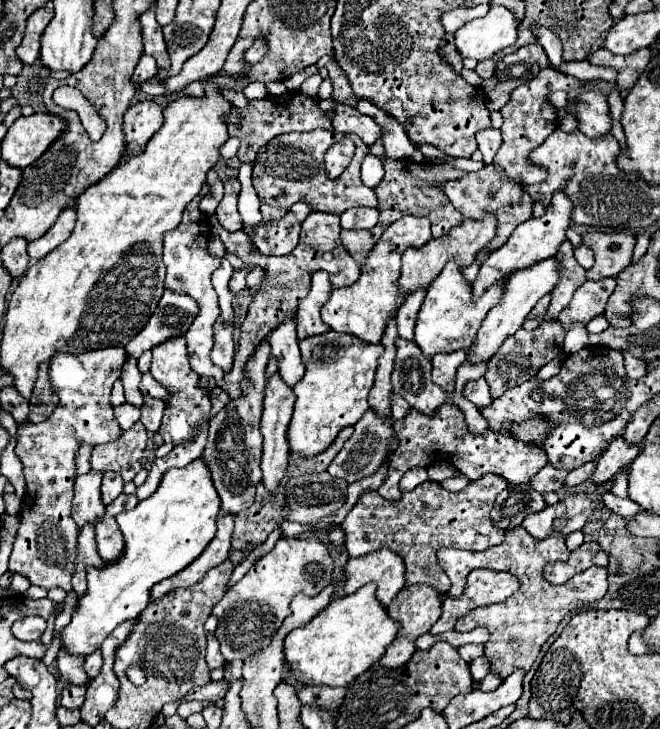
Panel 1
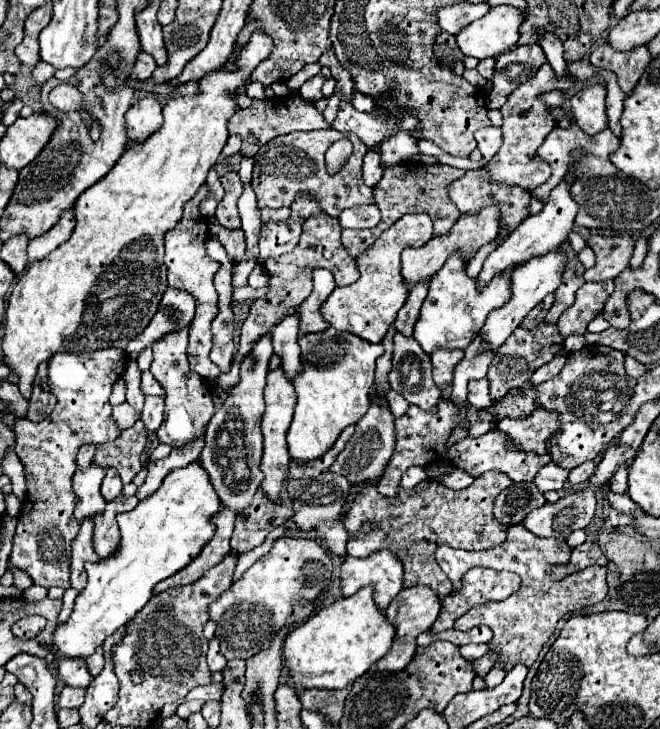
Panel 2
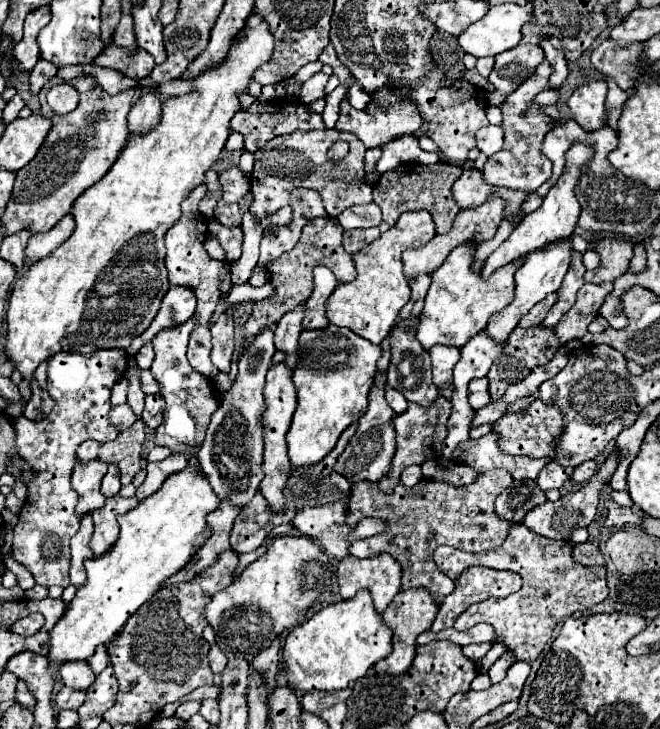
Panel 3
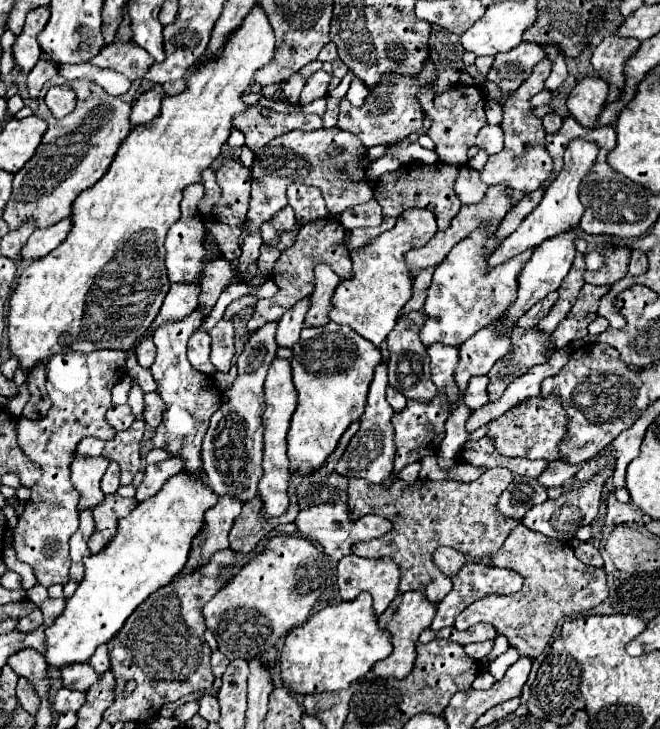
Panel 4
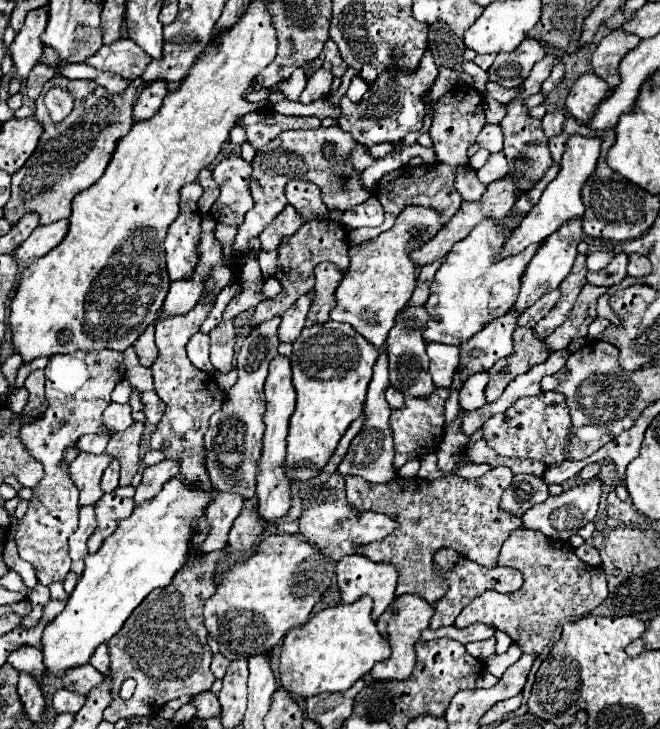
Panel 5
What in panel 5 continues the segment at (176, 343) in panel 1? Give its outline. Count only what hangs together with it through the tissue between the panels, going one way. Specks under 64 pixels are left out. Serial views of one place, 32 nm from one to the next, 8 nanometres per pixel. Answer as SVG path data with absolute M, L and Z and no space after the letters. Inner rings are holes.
M204 290L200 304L196 304L192 312L184 316L160 316L156 320L156 346L160 354L152 364L152 372L154 390L166 404L166 412L150 438L150 448L160 450L166 460L176 460L180 464L180 480L190 488L208 488L208 472L204 472L204 434L208 432L210 416L224 404L224 392L216 386L216 380L208 372L200 372L186 356L188 340L200 330L214 304L216 294Z

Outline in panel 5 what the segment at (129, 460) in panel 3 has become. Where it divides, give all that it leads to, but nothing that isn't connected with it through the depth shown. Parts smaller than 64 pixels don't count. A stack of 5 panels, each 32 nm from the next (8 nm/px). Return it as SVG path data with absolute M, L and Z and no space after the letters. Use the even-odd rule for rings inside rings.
M134 422L130 428L122 430L122 432L114 432L106 452L110 456L114 456L116 460L120 460L122 468L120 468L120 486L128 486L132 482L132 476L138 472L140 468L140 438L144 432L144 424L142 422Z

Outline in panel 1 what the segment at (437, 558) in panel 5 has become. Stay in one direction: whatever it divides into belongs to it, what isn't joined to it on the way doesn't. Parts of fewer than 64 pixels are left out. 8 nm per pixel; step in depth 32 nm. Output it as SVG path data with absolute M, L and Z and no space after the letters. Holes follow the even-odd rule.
M522 526L512 528L512 532L506 532L506 538L502 544L492 546L484 552L440 548L440 552L436 556L438 556L440 568L450 578L451 588L446 596L451 598L457 598L462 594L464 584L466 584L466 576L472 568L506 570L506 572L520 578L518 592L514 592L508 600L474 608L470 614L460 618L454 626L454 630L458 630L458 632L468 632L468 630L478 628L478 626L486 626L490 630L490 640L486 642L484 654L490 660L490 670L500 674L502 678L512 674L512 670L516 670L516 668L530 670L542 644L556 632L560 620L564 616L578 612L578 610L590 606L592 602L600 600L608 590L608 582L606 582L608 572L606 572L606 568L600 568L600 566L592 566L592 568L584 570L582 574L572 576L564 584L548 582L544 578L546 564L568 562L570 550L566 548L564 538L556 536L556 538L548 538L548 540L534 540L532 536L528 536L528 532Z

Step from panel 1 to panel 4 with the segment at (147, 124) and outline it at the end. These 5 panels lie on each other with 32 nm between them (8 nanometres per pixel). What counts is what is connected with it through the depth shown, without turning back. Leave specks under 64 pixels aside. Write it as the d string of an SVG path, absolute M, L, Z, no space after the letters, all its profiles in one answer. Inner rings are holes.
M154 84L150 90L142 92L140 98L136 100L132 114L130 114L130 124L138 126L144 122L150 122L152 116L156 116L160 112L160 102L164 96L164 88L162 84Z

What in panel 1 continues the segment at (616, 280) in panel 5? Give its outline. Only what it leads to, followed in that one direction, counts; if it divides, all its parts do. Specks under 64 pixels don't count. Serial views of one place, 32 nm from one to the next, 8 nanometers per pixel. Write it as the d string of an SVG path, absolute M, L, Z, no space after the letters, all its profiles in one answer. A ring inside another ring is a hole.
M588 232L584 234L584 244L594 252L594 266L586 272L586 280L604 280L618 276L626 266L630 266L634 250L634 234L602 234Z

